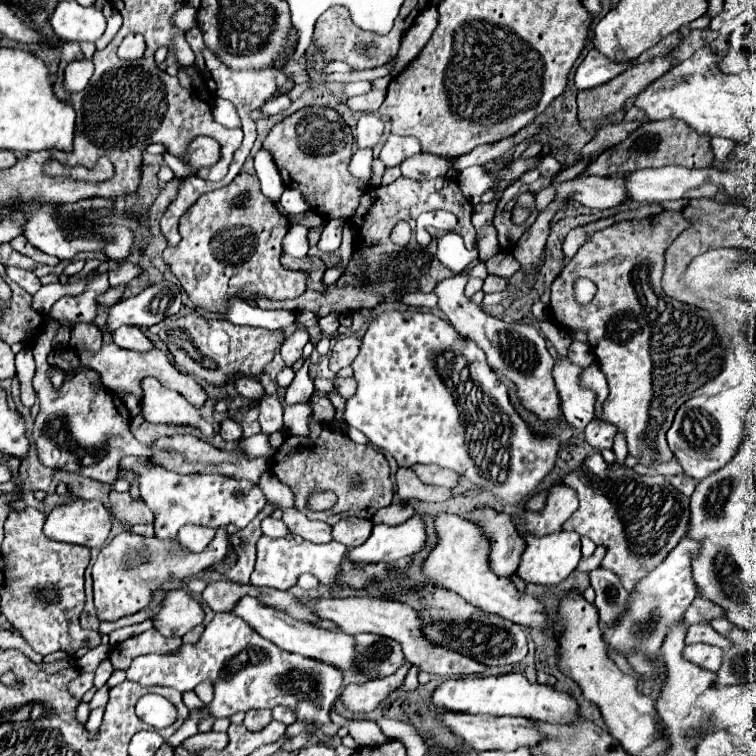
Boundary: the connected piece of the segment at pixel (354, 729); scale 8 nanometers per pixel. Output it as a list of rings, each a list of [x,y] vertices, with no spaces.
[[[335,707],[332,709],[330,717],[333,723],[348,728],[350,736],[360,746],[380,746],[380,744],[390,742],[384,736],[384,732],[380,730],[380,726],[376,722],[368,722],[368,720],[346,720],[346,718],[343,718],[335,711]]]

